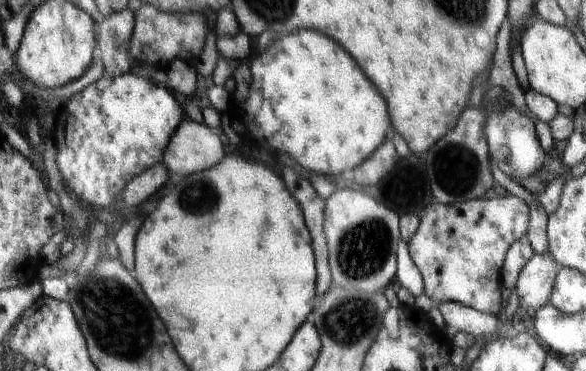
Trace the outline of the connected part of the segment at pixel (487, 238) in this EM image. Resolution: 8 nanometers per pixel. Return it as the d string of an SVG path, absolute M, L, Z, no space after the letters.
M508 194L497 198L485 198L457 201L453 204L441 204L434 200L420 214L420 223L415 234L410 238L408 251L411 260L420 270L424 293L435 306L444 302L456 302L474 308L482 313L498 313L500 309L499 272L503 266L508 248L517 241L526 239L530 208L520 198Z

